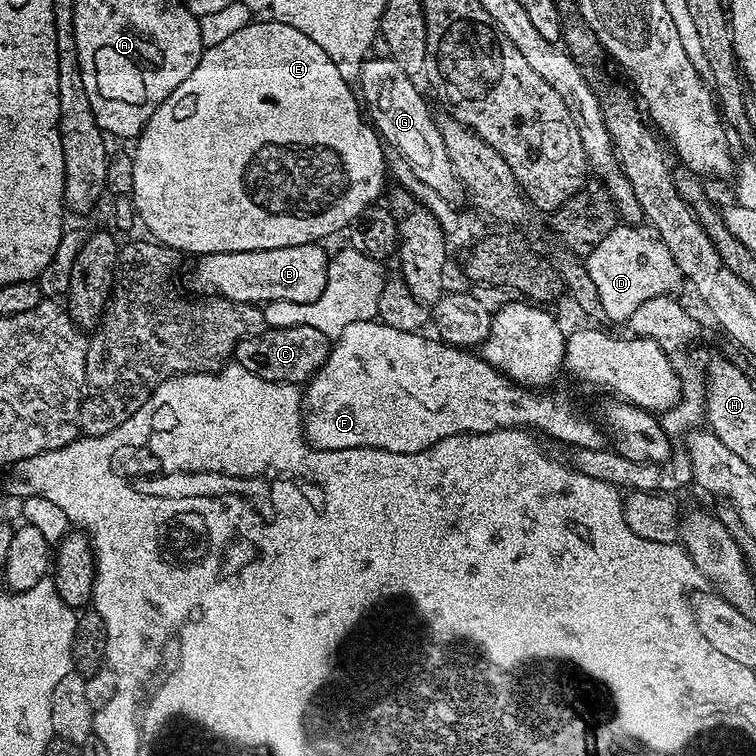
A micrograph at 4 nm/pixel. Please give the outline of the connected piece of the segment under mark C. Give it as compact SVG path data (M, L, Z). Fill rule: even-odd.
M314 326L267 327L262 334L248 336L236 344L234 360L262 379L304 386L312 373L324 364L329 347L330 338L322 334L322 330L314 330Z

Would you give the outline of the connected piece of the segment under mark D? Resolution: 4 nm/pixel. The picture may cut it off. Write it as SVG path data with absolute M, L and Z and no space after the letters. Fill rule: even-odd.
M618 224L584 262L598 290L603 317L620 324L625 323L650 298L671 295L682 284L680 271L669 248L658 238L638 231L631 225Z

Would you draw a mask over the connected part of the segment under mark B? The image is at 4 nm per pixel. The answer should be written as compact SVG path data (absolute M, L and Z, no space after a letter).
M319 243L302 246L282 246L278 250L246 250L245 252L215 252L209 256L199 257L196 263L196 288L204 294L233 300L239 304L265 305L270 302L294 302L305 304L314 302L326 290L328 277L329 253L324 253Z

